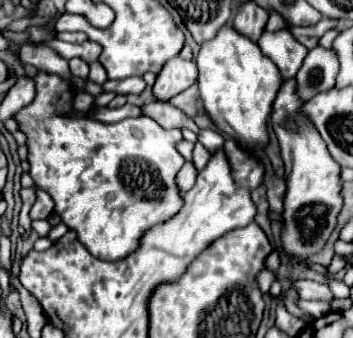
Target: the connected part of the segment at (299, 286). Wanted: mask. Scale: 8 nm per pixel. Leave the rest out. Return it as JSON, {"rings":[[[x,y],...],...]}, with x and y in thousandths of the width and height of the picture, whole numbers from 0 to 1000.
{"rings":[[[839,825],[839,831],[827,831],[827,843],[839,849],[839,861],[856,885],[924,885],[929,896],[946,885],[924,837],[901,837],[884,825]]]}

